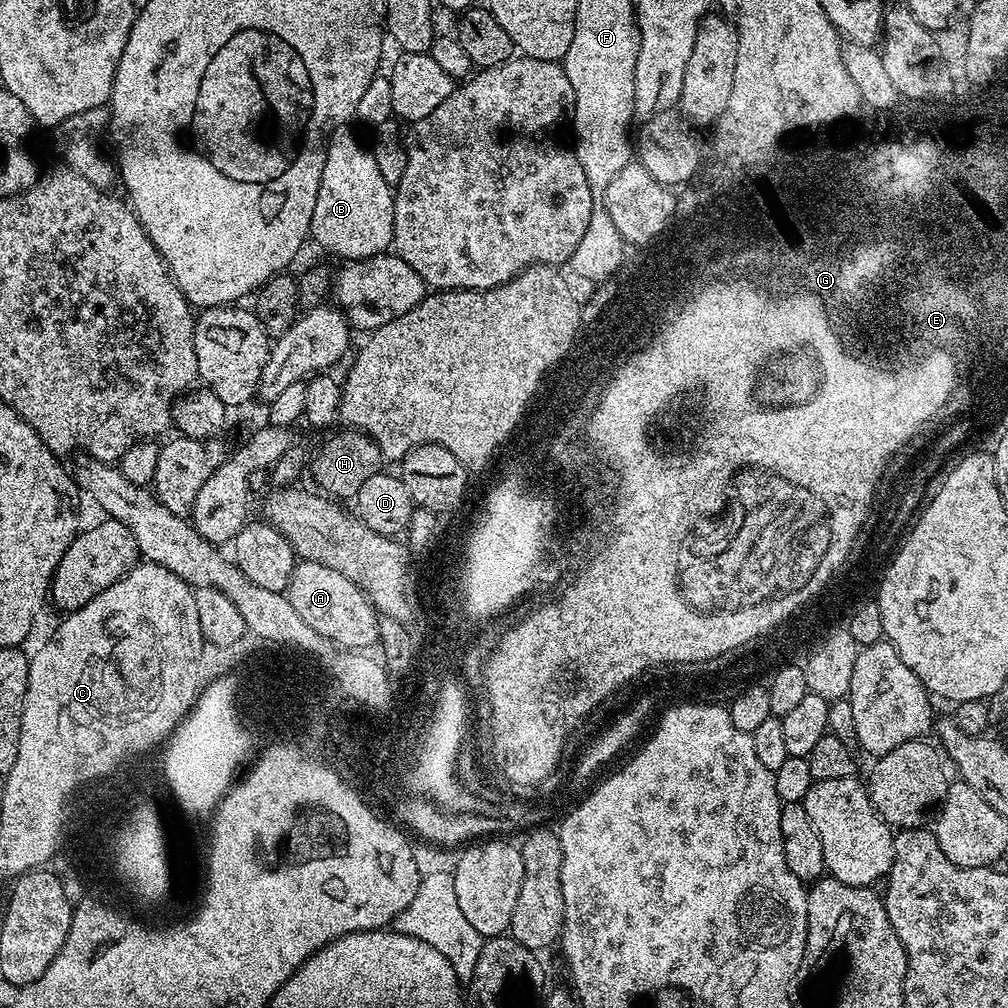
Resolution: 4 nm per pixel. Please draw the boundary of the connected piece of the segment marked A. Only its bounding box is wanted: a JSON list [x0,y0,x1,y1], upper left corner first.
[286,560,380,650]

